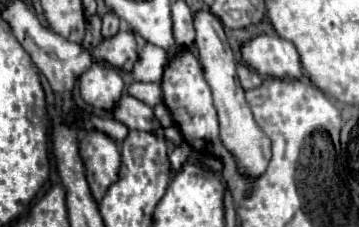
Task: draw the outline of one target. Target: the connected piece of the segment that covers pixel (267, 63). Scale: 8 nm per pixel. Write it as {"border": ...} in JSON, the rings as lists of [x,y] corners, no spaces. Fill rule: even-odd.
{"border":[[[258,35],[240,47],[242,61],[260,75],[296,79],[302,75],[302,65],[296,47],[278,35]]]}

